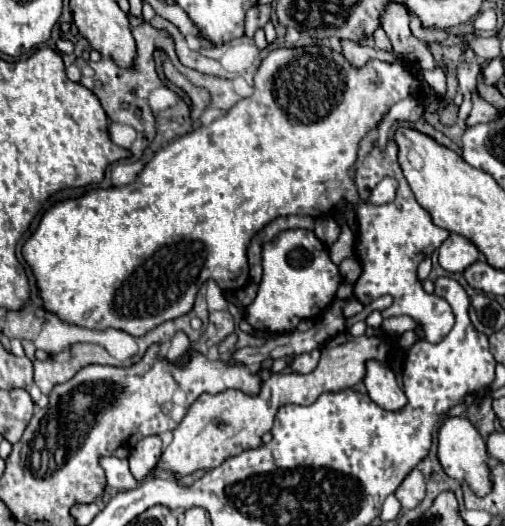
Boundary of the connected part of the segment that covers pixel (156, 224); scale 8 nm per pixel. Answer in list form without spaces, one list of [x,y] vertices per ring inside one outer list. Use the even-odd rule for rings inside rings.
[[[311,44],[305,48],[271,50],[255,74],[255,92],[249,98],[239,100],[223,118],[217,118],[213,124],[201,126],[195,132],[191,132],[183,138],[177,138],[167,148],[159,150],[133,184],[115,188],[113,192],[93,190],[81,198],[63,200],[45,212],[39,228],[33,232],[33,236],[23,246],[23,258],[27,260],[27,264],[31,266],[35,278],[37,278],[39,294],[45,302],[45,310],[53,312],[55,316],[59,316],[61,320],[65,320],[69,324],[77,324],[83,328],[91,328],[91,330],[93,328],[117,328],[131,336],[143,336],[151,328],[187,314],[193,308],[197,290],[207,280],[217,280],[217,284],[225,292],[243,288],[249,282],[247,246],[249,246],[251,238],[263,226],[267,226],[273,218],[289,216],[289,214],[323,218],[323,216],[331,216],[335,212],[337,204],[341,204],[341,202],[347,202],[347,206],[359,204],[357,186],[355,186],[355,180],[351,174],[353,174],[353,168],[357,162],[357,148],[359,148],[361,138],[379,126],[379,122],[383,120],[383,116],[389,112],[389,108],[395,102],[399,102],[407,96],[415,96],[419,88],[421,88],[421,80],[415,74],[411,74],[411,70],[403,62],[391,64],[391,62],[381,62],[381,60],[369,60],[365,66],[355,68],[343,58],[343,54],[333,52],[331,48],[327,48],[323,44],[321,46]]]

